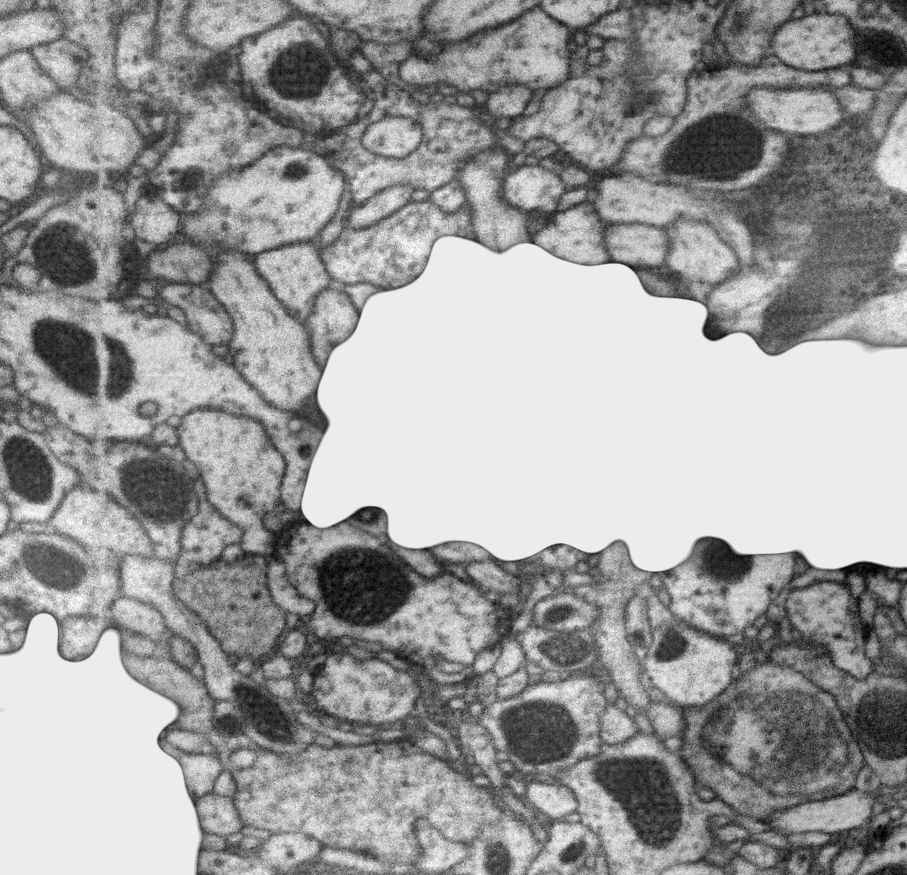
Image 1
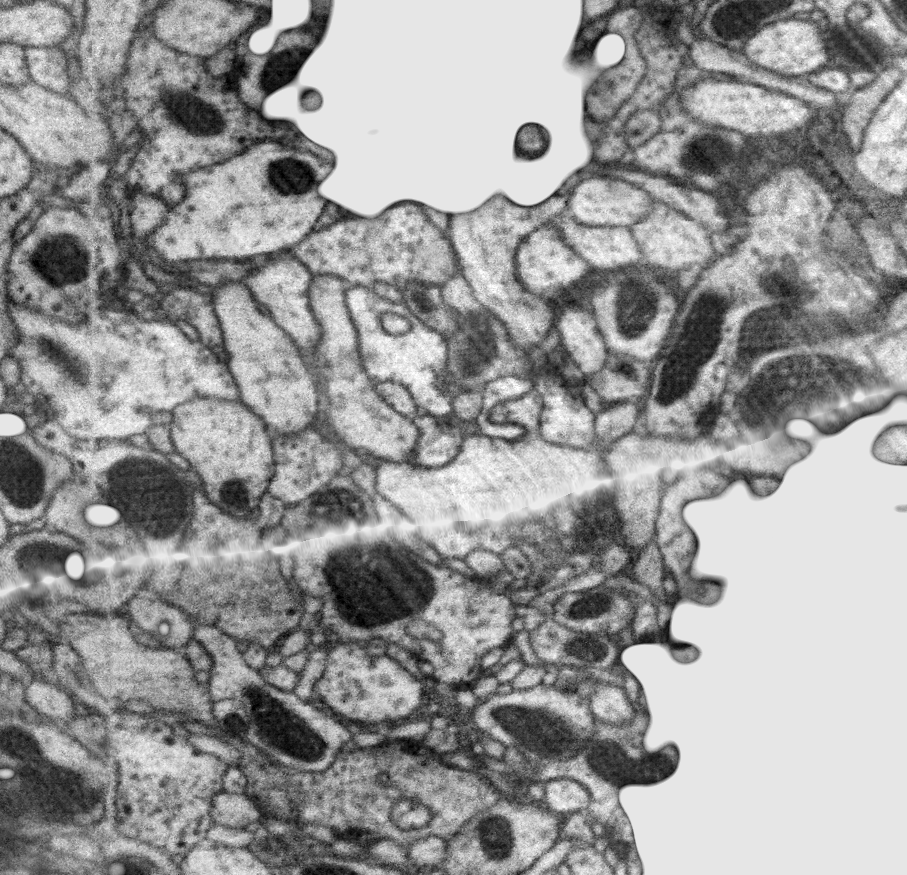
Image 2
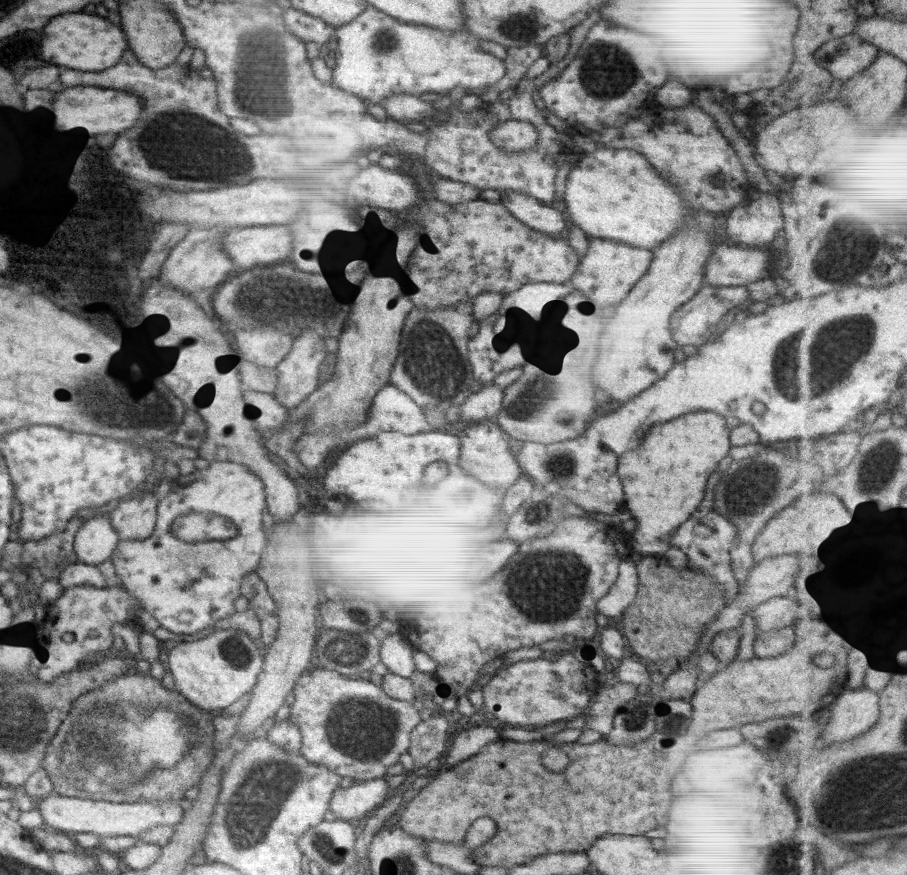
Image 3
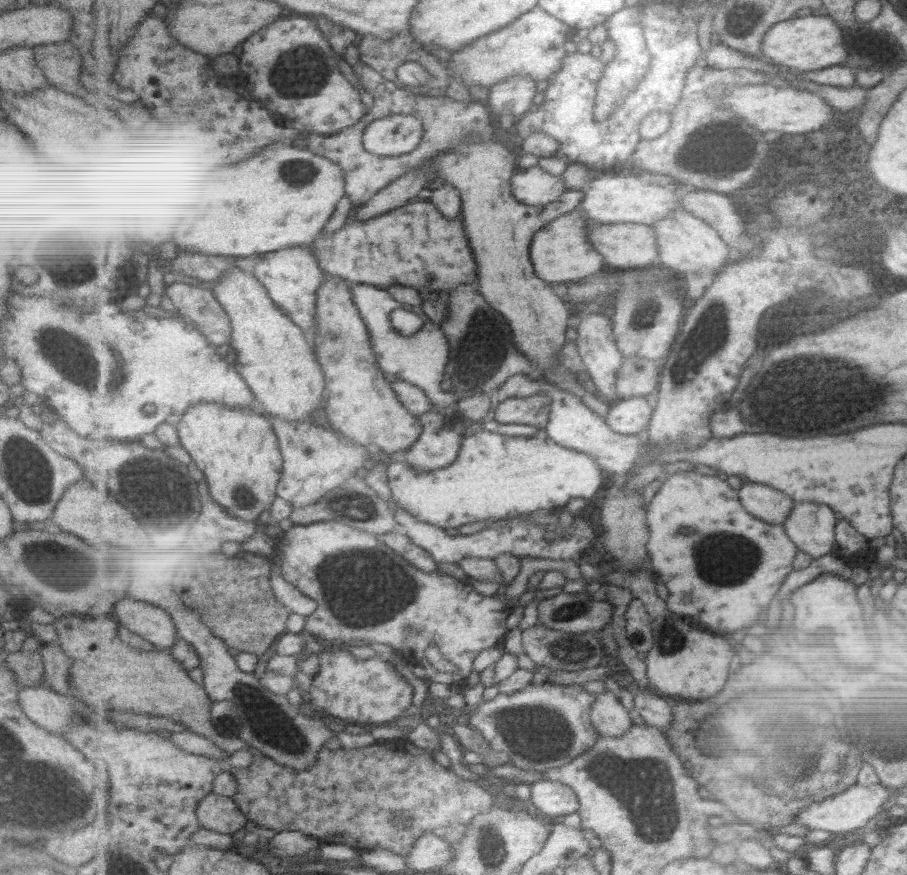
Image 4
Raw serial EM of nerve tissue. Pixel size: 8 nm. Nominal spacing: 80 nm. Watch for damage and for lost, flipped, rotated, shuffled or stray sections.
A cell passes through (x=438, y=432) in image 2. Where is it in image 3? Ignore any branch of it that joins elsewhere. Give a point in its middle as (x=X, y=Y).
(x=484, y=455)

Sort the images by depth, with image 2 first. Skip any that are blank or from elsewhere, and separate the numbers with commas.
2, 4, 1, 3

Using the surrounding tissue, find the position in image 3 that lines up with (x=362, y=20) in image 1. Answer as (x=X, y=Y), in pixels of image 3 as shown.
(x=544, y=20)

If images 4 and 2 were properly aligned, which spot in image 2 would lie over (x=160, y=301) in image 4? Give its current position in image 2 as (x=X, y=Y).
(x=151, y=303)

